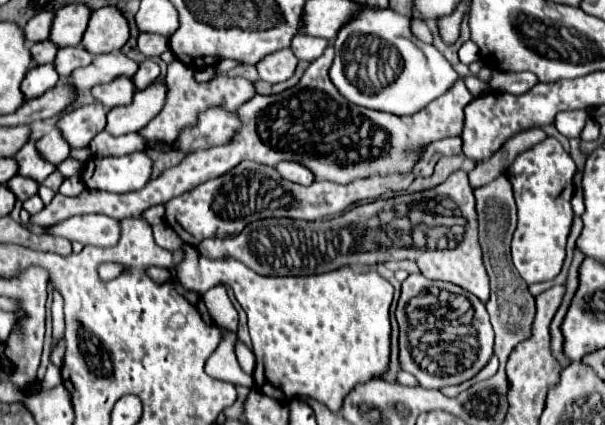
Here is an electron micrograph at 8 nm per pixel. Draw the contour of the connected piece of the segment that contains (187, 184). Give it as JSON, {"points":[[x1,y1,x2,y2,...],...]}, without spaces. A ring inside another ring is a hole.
{"points":[[328,46,324,54,306,68,304,76,294,88,270,96,258,94,242,104,238,108,238,112,242,114,242,130,230,144,188,154,178,166,172,166,158,178,148,180,142,190,112,194,84,188,78,196,72,198,56,194,52,202,44,206,44,210,30,216,30,222,46,228,76,214,106,214,116,220,124,216,140,218,142,210,168,202,172,196,180,196,206,180,222,176,242,160,254,160,270,168,276,168,276,164,282,160,298,162,306,166,316,180,330,180,336,184,350,184,354,180,370,176,404,174,412,172,416,160,420,158,420,152,430,142,458,136,462,132,464,108,474,98,464,82,456,84,452,92,446,92,444,96,432,100,432,104,424,106,420,112,412,116,396,116,354,106,344,100,328,78,332,56,332,46]]}

